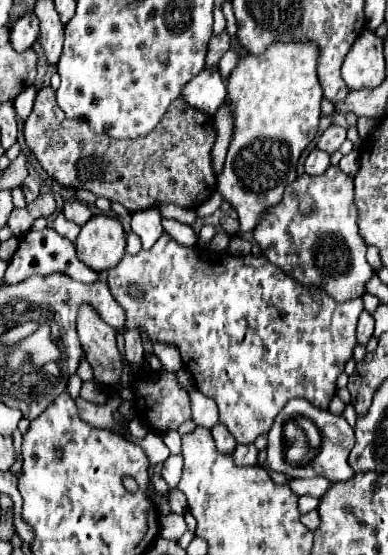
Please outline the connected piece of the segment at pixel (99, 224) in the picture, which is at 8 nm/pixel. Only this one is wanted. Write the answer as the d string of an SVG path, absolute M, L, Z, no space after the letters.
M94 215L76 239L76 255L94 271L108 271L120 263L126 249L126 233L116 217Z

